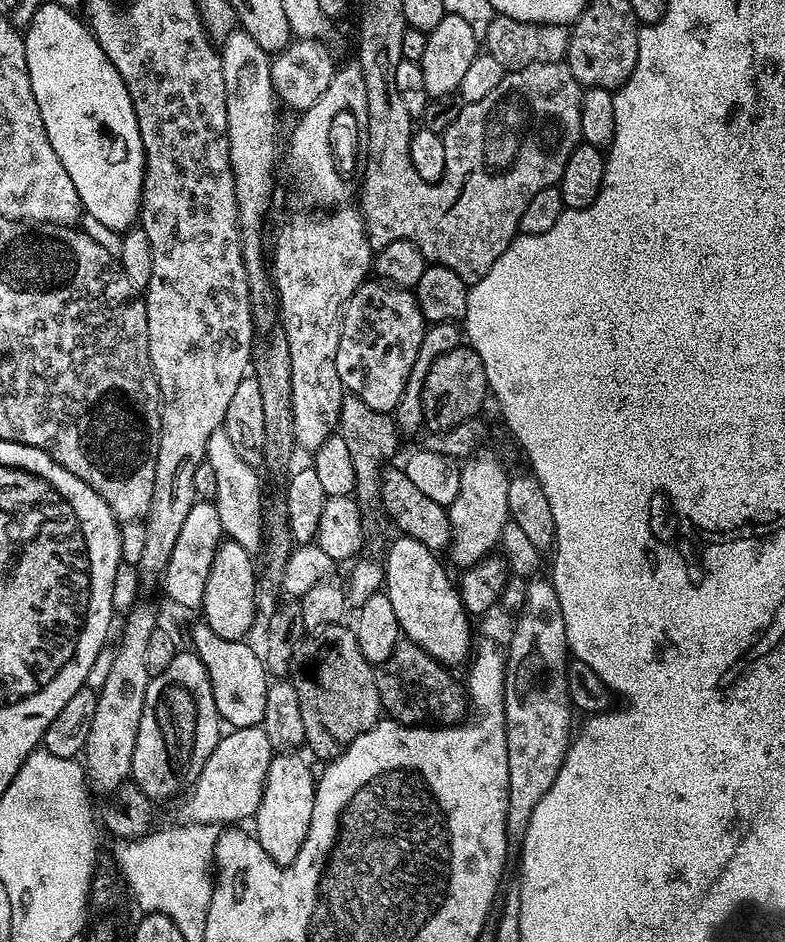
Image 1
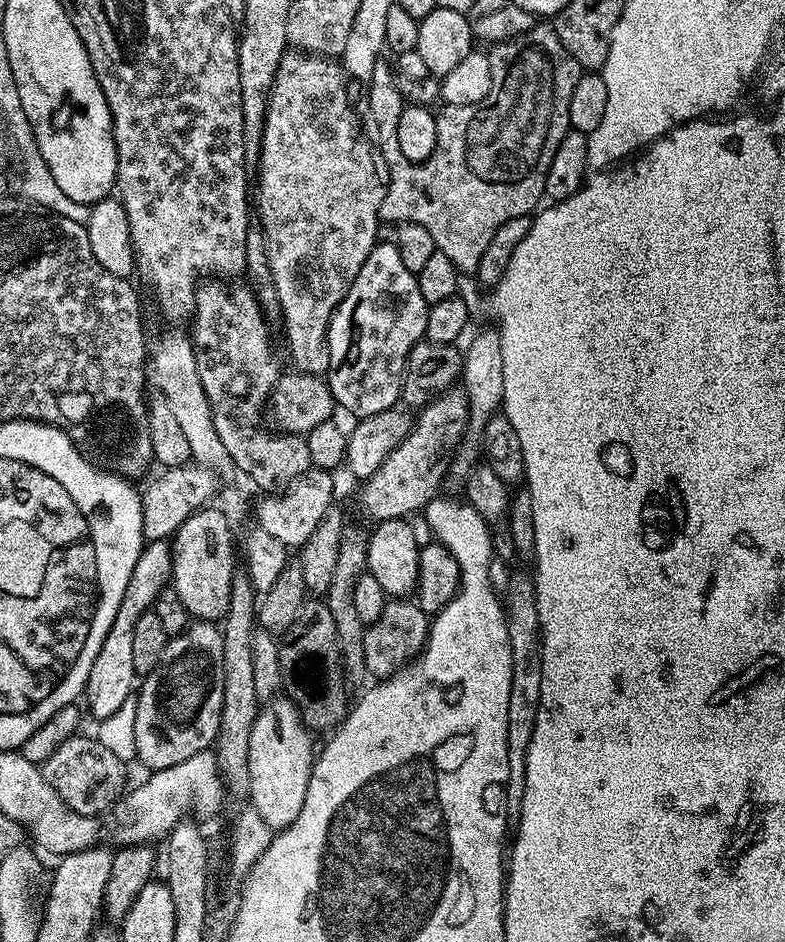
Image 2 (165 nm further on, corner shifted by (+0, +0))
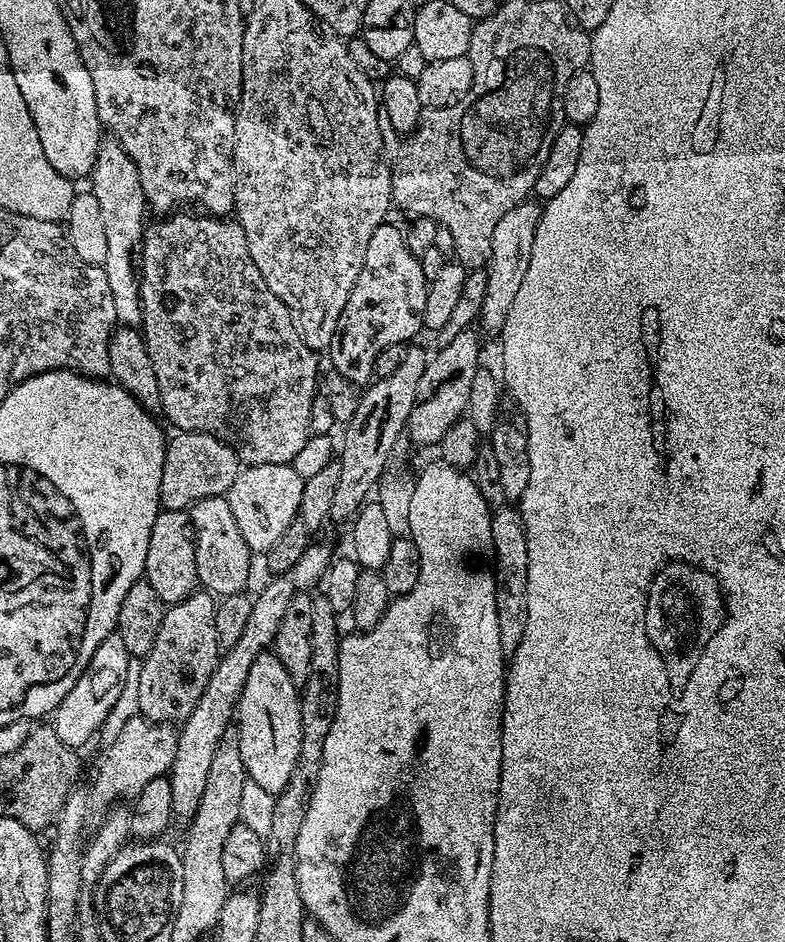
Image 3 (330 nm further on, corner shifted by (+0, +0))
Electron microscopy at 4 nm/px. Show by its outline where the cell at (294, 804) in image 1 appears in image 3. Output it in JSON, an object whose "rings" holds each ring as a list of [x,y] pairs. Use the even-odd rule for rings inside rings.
{"rings":[[[275,651],[261,652],[258,658],[254,658],[254,666],[250,666],[246,674],[246,686],[242,690],[238,705],[238,727],[240,730],[238,746],[242,750],[242,762],[248,772],[248,778],[258,782],[262,790],[279,794],[290,782],[290,776],[294,774],[294,766],[298,762],[298,746],[302,742],[302,722],[298,686],[290,678],[290,674],[286,674],[286,666],[282,666]]]}

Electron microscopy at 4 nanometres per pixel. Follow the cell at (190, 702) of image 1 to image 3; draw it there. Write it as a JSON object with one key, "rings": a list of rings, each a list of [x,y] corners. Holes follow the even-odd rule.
{"rings":[[[197,590],[184,600],[165,607],[162,626],[158,626],[158,638],[154,638],[150,654],[143,657],[141,664],[144,665],[136,680],[136,704],[140,707],[137,709],[145,720],[151,720],[153,724],[176,726],[192,713],[194,706],[198,706],[198,700],[202,698],[202,692],[206,690],[222,655],[216,629],[216,606],[217,601],[207,591]]]}

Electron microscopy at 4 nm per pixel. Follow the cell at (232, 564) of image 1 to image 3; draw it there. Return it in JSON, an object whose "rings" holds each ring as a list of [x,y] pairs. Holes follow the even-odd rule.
{"rings":[[[162,510],[157,514],[154,530],[150,530],[150,546],[146,550],[143,579],[154,586],[158,598],[162,598],[166,606],[174,605],[197,591],[200,578],[196,565],[196,532],[187,511]]]}

